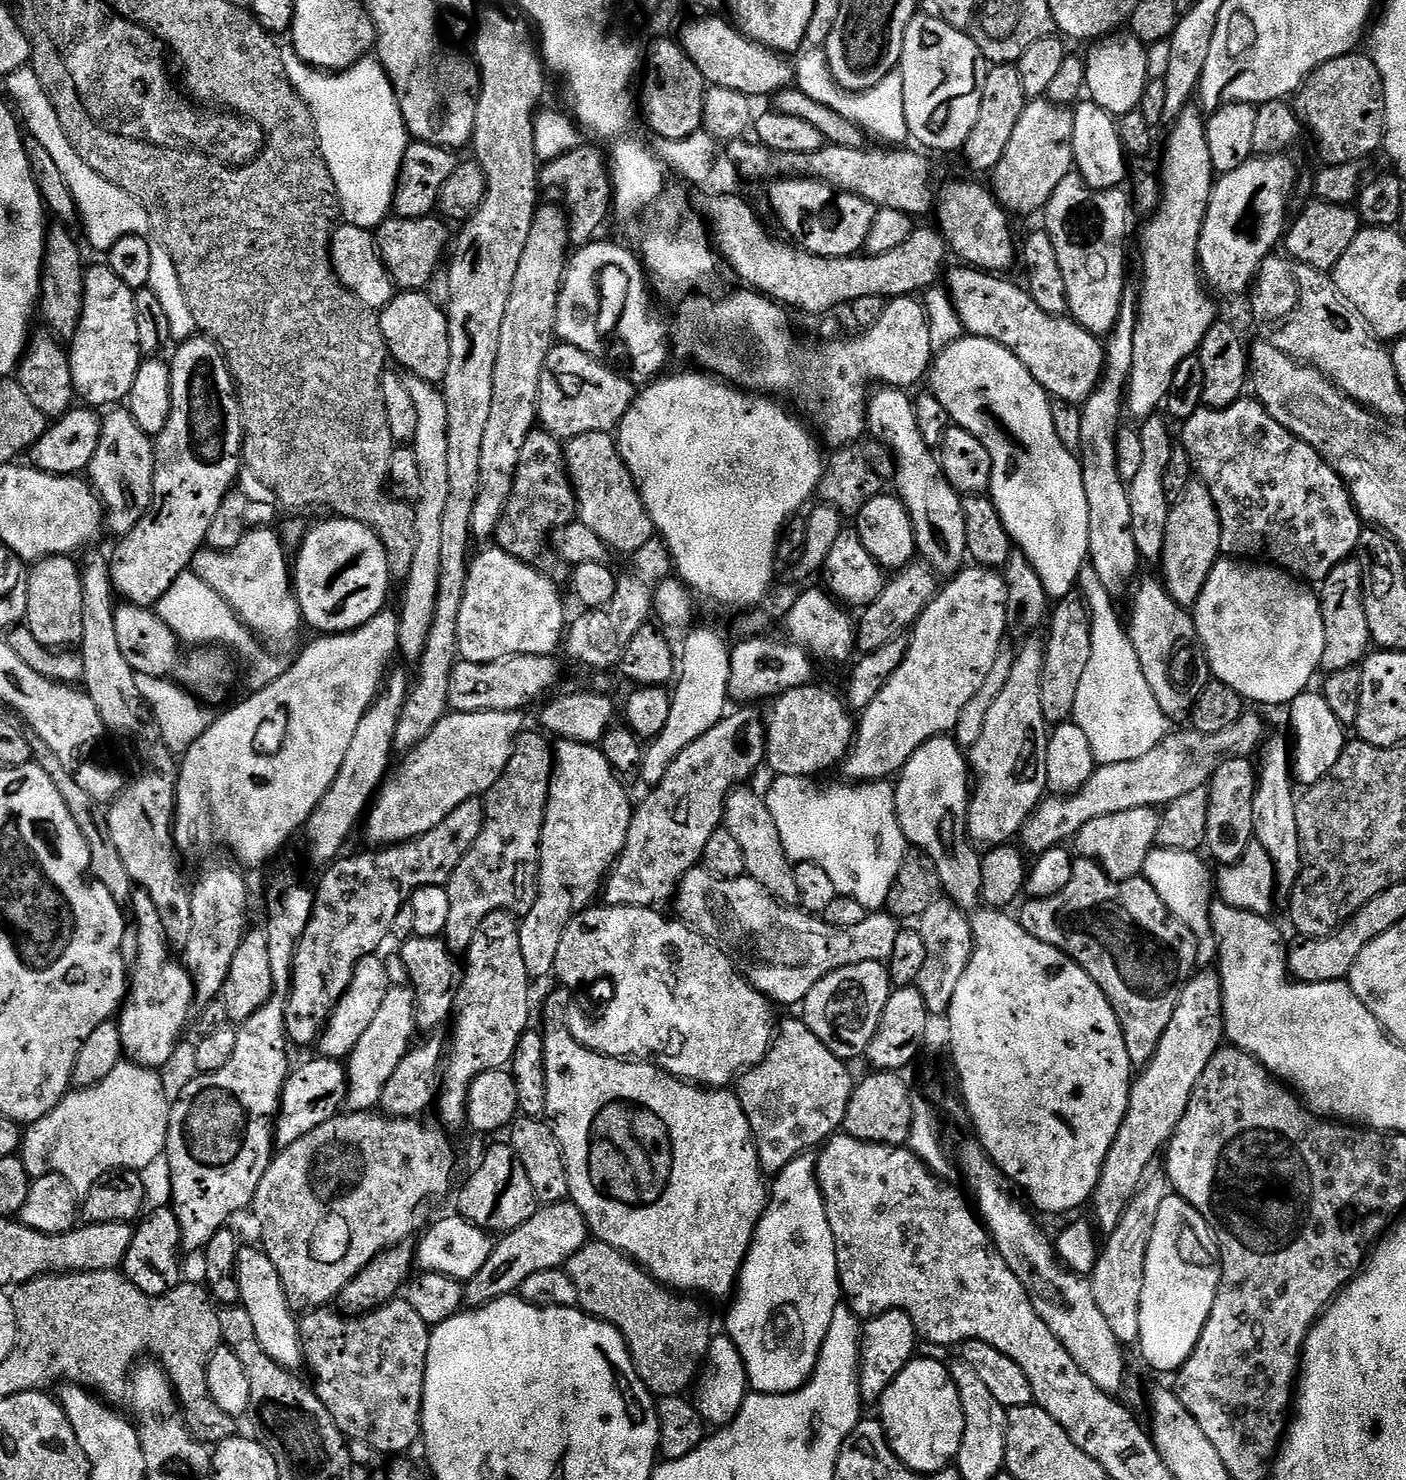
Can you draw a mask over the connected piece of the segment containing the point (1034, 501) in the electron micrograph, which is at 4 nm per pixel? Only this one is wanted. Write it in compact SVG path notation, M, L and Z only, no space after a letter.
M965 335L944 349L933 359L926 377L932 396L942 402L949 421L955 427L966 430L986 446L992 463L990 497L1004 523L1011 543L1030 558L1046 594L1053 601L1073 595L1076 579L1086 568L1090 546L1090 506L1086 506L1086 486L1082 486L1080 461L1066 446L1054 430L1052 400L1039 384L998 342Z

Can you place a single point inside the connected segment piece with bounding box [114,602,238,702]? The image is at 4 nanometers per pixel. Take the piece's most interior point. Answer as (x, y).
(148, 643)

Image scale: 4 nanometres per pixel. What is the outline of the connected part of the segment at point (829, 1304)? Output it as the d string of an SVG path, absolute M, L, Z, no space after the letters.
M815 1151L803 1152L776 1173L771 1181L768 1202L764 1206L764 1213L760 1215L756 1233L748 1248L748 1257L740 1267L740 1279L730 1300L732 1309L728 1312L726 1335L741 1355L752 1392L780 1396L784 1392L797 1392L807 1384L812 1371L816 1369L830 1318L842 1302L836 1243L816 1181L817 1159Z

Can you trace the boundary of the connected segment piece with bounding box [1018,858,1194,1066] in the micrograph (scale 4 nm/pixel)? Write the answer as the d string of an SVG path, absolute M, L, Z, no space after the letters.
M1077 859L1072 866L1070 882L1066 882L1066 886L1062 886L1062 890L1058 890L1058 894L1048 898L1038 898L1037 900L1028 898L1025 901L1025 904L1020 908L1020 912L1018 911L1018 919L1021 926L1026 930L1026 934L1038 938L1038 942L1046 942L1058 951L1064 952L1077 966L1086 970L1086 974L1090 974L1090 978L1100 987L1102 994L1106 994L1106 998L1122 1026L1122 1038L1126 1042L1126 1054L1130 1054L1130 1062L1133 1066L1148 1064L1162 1034L1166 1030L1166 1026L1172 1021L1172 1012L1176 1009L1176 999L1180 996L1182 981L1189 971L1189 969L1187 970L1188 959L1191 958L1192 946L1194 947L1191 931L1167 908L1165 902L1162 902L1162 898L1158 896L1158 891L1144 879L1143 875L1133 876L1130 880L1112 880L1095 860Z

